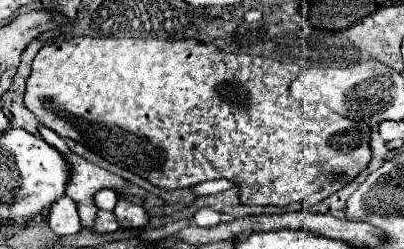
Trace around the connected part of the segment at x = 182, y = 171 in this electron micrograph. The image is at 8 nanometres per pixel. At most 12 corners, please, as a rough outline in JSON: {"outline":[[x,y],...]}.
{"outline":[[197,40],[45,44],[39,122],[159,188],[317,204],[369,124],[297,64]]}

